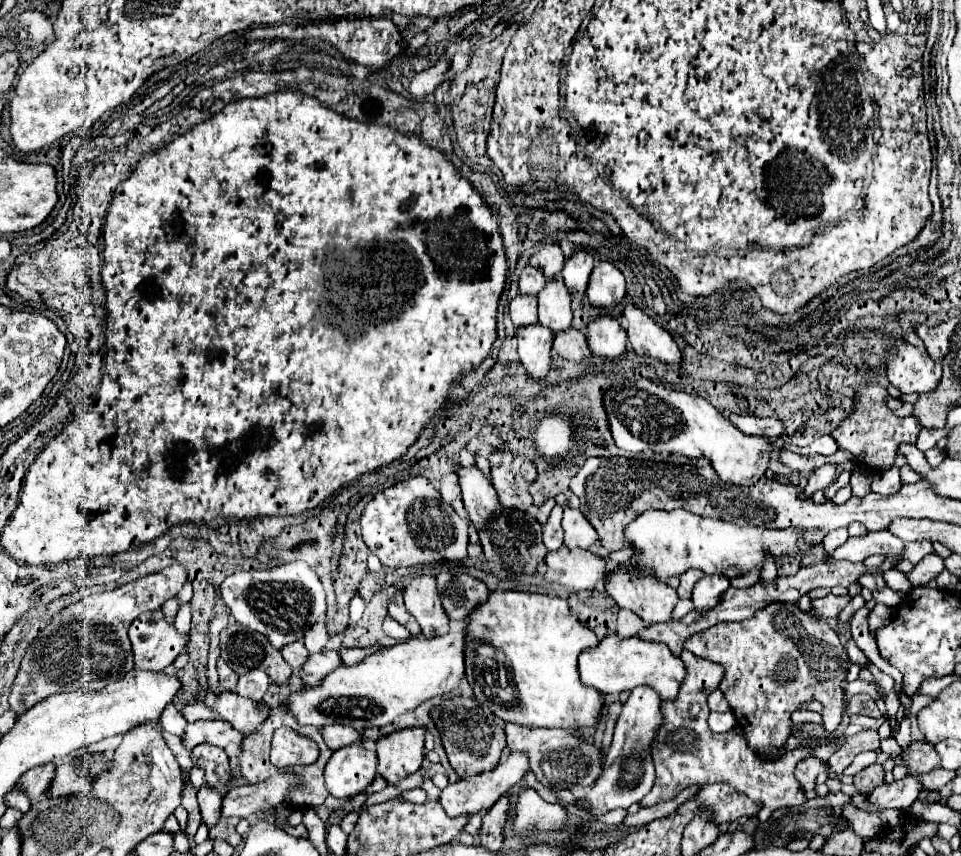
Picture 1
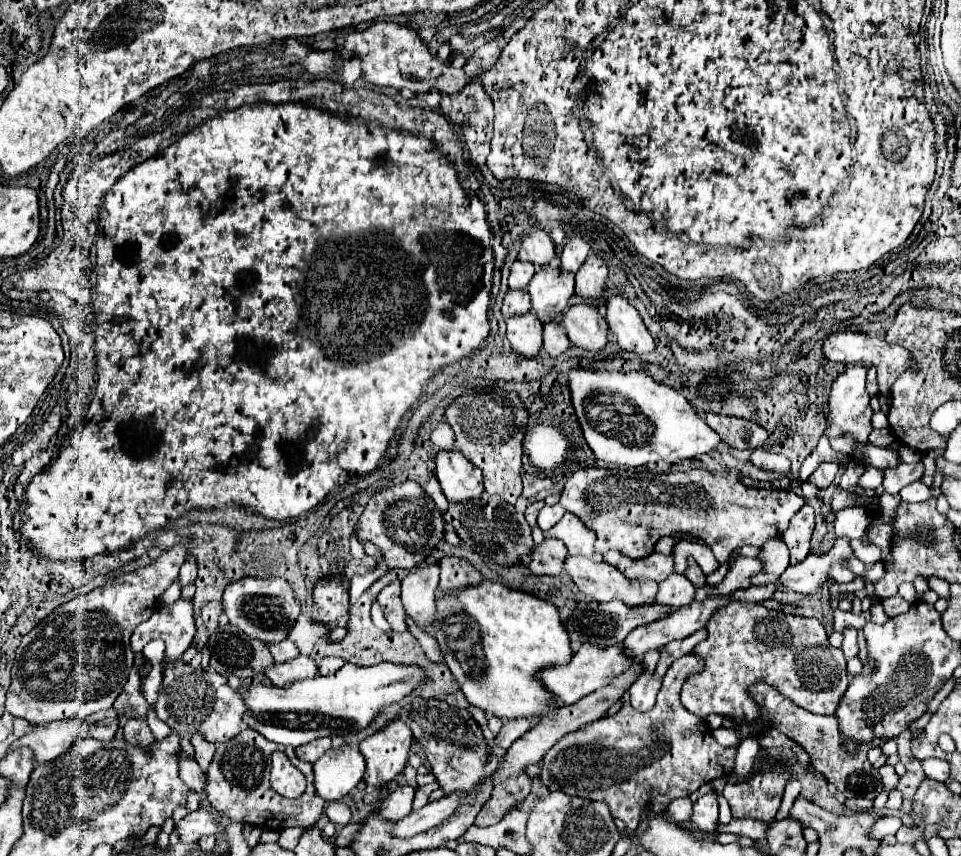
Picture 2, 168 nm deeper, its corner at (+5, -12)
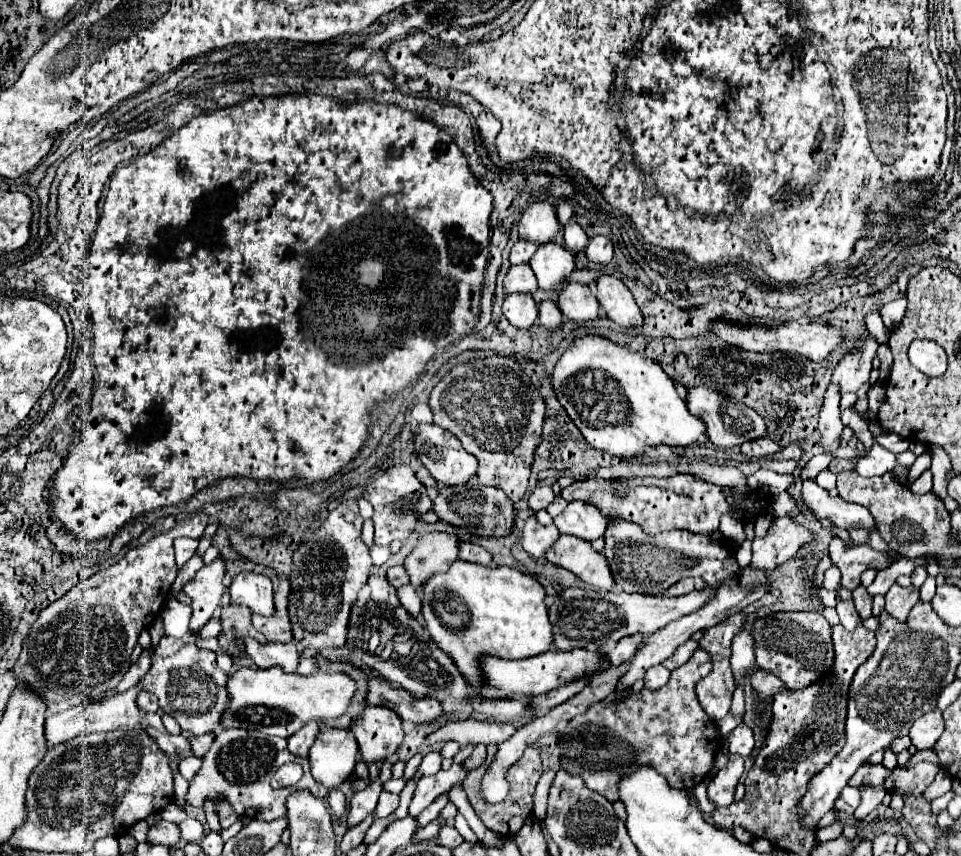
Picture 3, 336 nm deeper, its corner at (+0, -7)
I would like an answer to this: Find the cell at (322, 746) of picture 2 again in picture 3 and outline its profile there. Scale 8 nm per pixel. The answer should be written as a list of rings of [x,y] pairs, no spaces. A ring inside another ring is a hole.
[[[310,721],[306,723],[300,731],[296,731],[294,735],[288,737],[288,747],[290,747],[290,753],[296,755],[296,757],[308,757],[308,749],[310,749],[310,743],[314,741],[314,735],[318,735],[318,723],[316,721]]]

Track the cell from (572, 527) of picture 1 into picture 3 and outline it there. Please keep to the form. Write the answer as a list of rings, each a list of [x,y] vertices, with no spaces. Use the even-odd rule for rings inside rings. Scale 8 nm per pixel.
[[[572,501],[564,509],[564,513],[554,517],[554,525],[560,533],[592,541],[604,535],[608,521],[606,515],[598,507],[594,507],[594,503]]]

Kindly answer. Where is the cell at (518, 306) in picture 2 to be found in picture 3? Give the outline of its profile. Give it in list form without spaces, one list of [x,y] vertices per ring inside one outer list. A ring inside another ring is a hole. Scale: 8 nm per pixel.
[[[528,263],[512,265],[504,277],[504,291],[514,293],[534,293],[538,289],[536,275]]]

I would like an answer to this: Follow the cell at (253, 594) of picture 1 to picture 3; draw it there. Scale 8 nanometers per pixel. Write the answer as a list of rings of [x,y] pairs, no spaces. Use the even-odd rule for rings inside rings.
[[[254,571],[238,573],[230,585],[232,603],[246,605],[252,613],[274,615],[274,589],[272,581]]]

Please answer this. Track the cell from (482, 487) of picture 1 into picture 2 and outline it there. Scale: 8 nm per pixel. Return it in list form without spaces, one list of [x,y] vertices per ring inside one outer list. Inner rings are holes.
[[[457,450],[435,456],[435,476],[449,502],[467,502],[483,494],[483,472]]]

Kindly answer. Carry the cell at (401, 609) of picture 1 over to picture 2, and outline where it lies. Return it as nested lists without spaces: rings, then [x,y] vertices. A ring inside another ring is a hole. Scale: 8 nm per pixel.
[[[393,582],[389,586],[385,586],[379,596],[377,596],[377,602],[391,626],[391,630],[395,632],[409,632],[409,626],[405,622],[405,610],[403,610],[403,604],[401,604],[401,586],[399,582]]]

